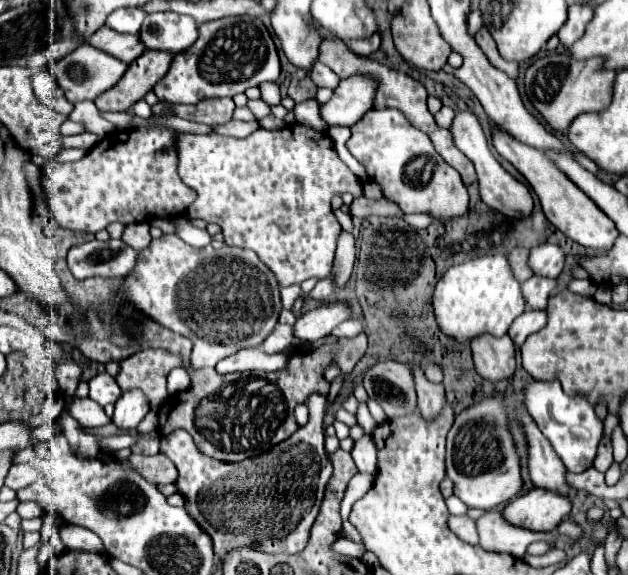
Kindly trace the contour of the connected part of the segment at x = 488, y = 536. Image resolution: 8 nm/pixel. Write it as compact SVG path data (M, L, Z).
M500 508L488 510L484 516L476 520L476 530L480 536L480 546L490 552L506 552L516 558L522 558L526 554L528 544L536 540L556 542L552 532L528 532L524 528L512 526L504 522Z

